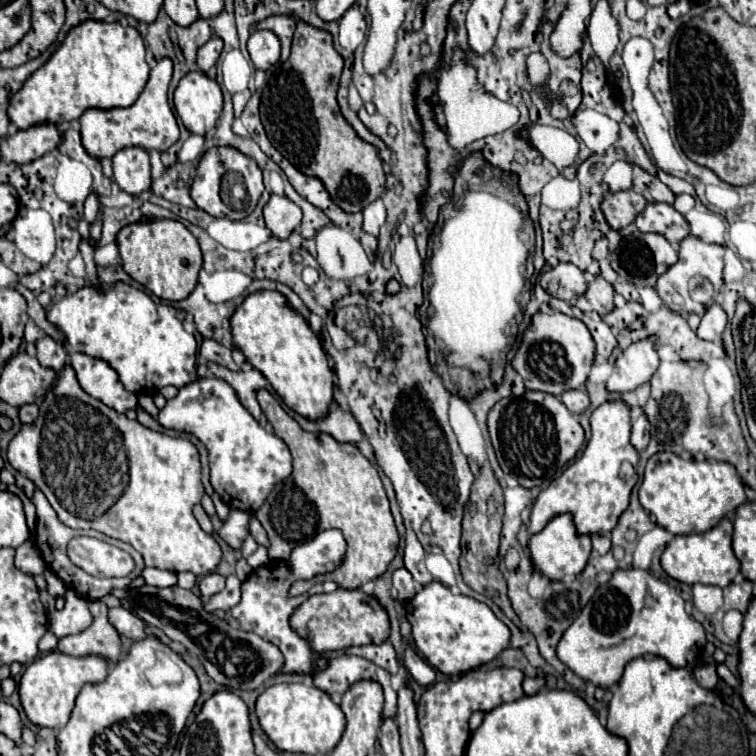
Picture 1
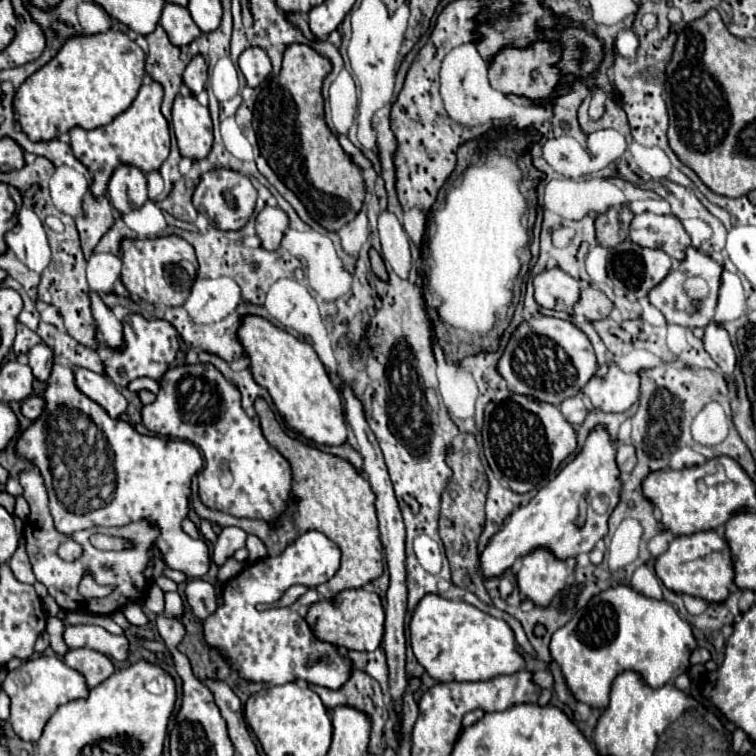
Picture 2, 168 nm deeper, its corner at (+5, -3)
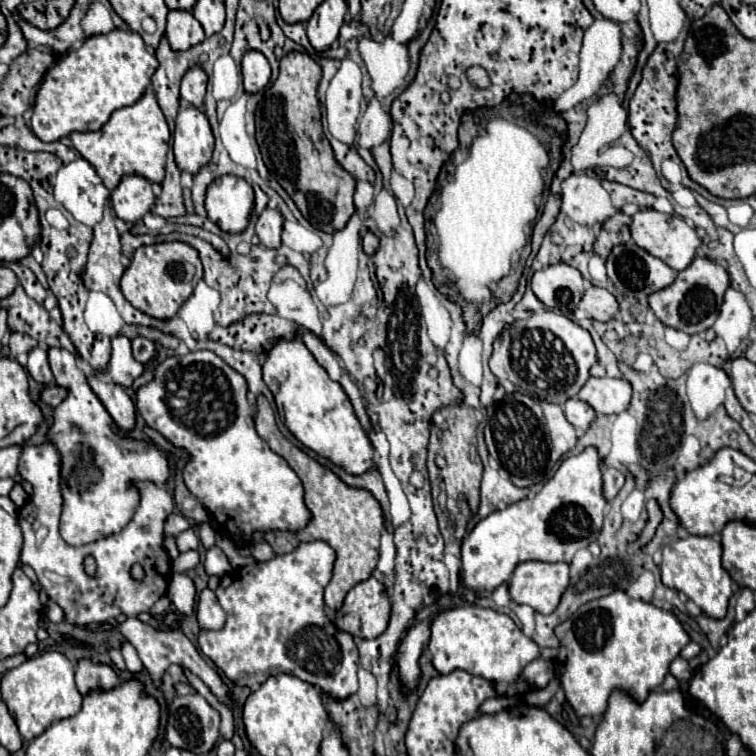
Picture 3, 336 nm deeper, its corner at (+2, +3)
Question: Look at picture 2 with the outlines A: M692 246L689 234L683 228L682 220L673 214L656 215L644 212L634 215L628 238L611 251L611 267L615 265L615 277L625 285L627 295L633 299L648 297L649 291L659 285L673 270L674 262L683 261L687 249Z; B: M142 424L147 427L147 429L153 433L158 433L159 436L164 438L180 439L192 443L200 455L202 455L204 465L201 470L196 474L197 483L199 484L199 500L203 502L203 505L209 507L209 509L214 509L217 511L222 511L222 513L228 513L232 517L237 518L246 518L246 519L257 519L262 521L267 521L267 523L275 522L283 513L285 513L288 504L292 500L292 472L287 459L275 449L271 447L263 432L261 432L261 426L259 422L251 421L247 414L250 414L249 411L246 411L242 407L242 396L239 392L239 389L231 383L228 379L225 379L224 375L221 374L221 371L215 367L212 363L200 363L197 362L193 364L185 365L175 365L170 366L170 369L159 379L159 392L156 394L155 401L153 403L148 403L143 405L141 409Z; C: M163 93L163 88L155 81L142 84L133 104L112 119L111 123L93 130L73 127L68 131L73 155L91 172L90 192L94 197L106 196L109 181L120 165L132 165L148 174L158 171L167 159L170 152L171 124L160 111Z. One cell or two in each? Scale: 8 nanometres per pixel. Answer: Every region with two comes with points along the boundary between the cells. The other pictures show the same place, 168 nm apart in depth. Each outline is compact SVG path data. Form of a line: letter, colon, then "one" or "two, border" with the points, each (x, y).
A: two, border (628, 238), (645, 247), (659, 248), (673, 262)
B: one
C: one

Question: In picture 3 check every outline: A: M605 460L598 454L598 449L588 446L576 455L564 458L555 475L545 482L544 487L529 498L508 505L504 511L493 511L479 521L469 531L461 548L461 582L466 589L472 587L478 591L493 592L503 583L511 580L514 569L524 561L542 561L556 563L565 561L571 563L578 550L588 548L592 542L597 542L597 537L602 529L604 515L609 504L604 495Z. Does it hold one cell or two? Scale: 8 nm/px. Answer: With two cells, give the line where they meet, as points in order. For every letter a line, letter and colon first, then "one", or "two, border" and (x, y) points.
A: one

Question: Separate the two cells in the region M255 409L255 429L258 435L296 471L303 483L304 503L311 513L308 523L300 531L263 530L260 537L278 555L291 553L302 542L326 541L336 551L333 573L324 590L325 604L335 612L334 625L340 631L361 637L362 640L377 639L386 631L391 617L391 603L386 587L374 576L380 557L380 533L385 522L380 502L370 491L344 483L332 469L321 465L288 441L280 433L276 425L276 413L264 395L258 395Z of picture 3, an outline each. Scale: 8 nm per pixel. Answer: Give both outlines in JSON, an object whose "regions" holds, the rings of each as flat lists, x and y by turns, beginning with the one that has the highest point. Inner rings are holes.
{"regions":[[[258,395,255,409,255,429,258,435,268,443,274,453,286,459,288,465,296,471,303,483,304,503,311,513,308,523,300,531,263,530,260,537,263,541,267,541,274,554,278,555,291,553,299,543,315,540,326,541,332,549,335,549,336,562,330,582,324,590,325,604,335,612,340,609,346,593,352,587,366,581,375,573,374,569,380,557,380,533,385,522,382,506,370,491,344,483,332,469,321,465,288,441,280,433,276,425,276,413,264,395]],[[374,575,357,583,346,593,342,606,335,611,334,625,340,631,350,633,353,637,361,637,362,640,377,639,389,625,391,617,391,603,386,592,386,587]]]}

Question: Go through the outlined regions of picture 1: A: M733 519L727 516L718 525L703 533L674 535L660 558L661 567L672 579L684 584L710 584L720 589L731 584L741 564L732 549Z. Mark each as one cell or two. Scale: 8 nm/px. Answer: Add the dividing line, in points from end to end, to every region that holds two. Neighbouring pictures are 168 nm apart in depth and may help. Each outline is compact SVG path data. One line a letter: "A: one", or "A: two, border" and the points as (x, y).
A: one

